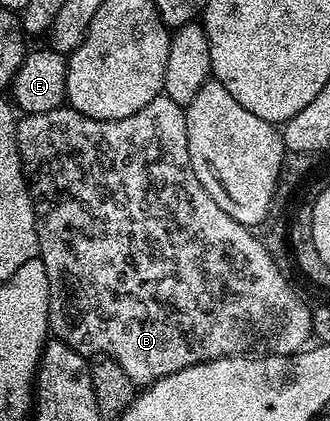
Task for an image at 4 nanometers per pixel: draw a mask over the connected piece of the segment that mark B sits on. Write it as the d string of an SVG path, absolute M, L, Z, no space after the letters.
M168 96L155 97L142 107L142 111L126 119L90 119L71 107L59 107L42 114L29 113L17 120L16 142L24 168L24 180L32 193L32 204L36 206L36 230L40 244L38 257L44 262L50 279L48 327L55 340L66 343L86 359L96 359L101 355L114 359L118 367L122 367L122 371L126 371L132 382L140 387L147 387L166 375L174 375L198 363L248 354L286 357L301 352L309 344L313 336L312 309L304 306L303 299L292 290L291 283L284 278L283 271L268 254L267 247L252 234L255 232L249 226L230 219L230 215L226 215L226 211L210 199L206 187L202 187L198 175L194 175L192 170L184 109Z

